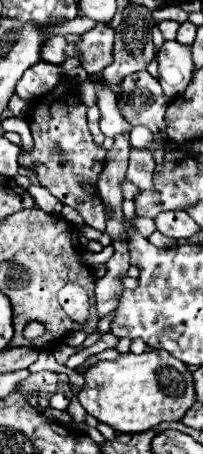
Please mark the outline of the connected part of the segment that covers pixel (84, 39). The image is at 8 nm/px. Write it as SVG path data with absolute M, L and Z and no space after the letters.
M95 24L89 32L81 34L81 38L77 40L75 48L77 48L77 56L81 66L89 72L89 74L97 74L101 72L101 68L105 68L107 64L111 64L111 50L113 50L113 28L105 26L105 24Z

